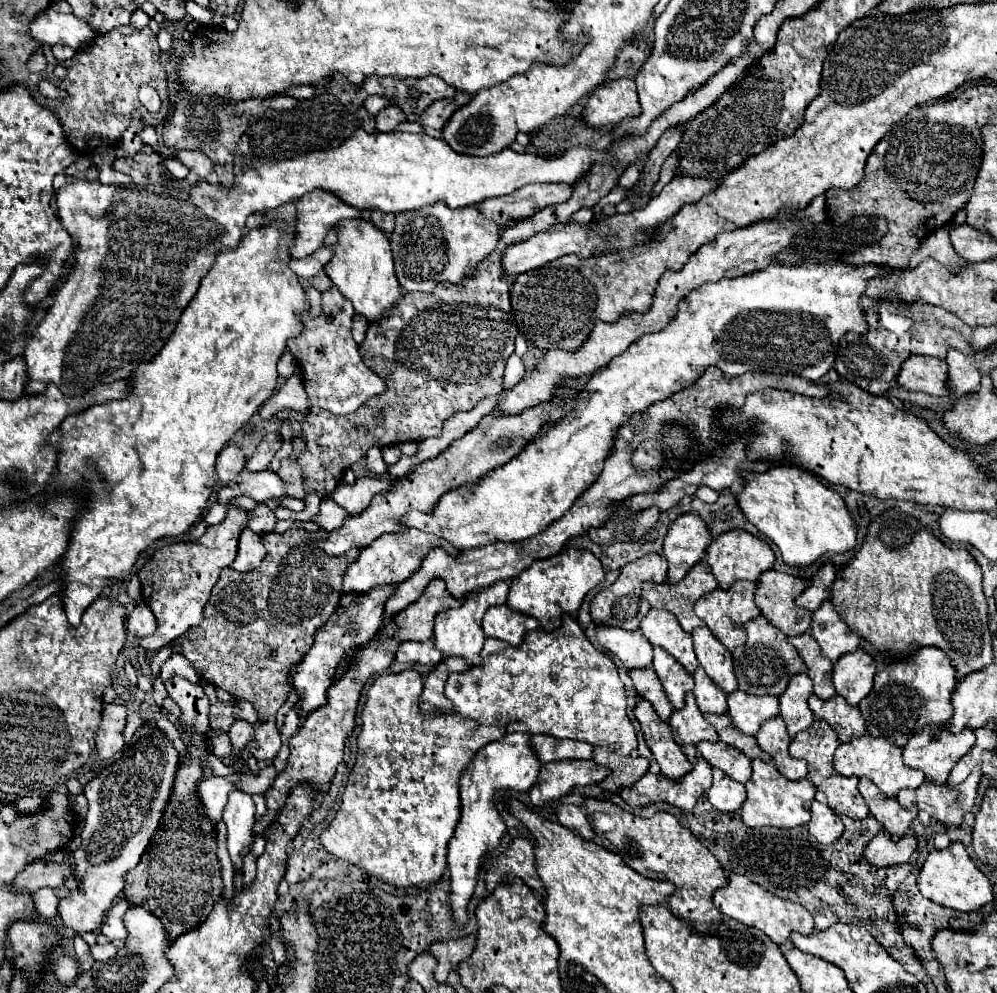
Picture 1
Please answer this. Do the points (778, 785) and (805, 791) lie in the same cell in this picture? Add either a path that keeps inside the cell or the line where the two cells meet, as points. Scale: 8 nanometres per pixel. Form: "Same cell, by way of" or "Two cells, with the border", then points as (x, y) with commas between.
Same cell, by way of (791, 789)

